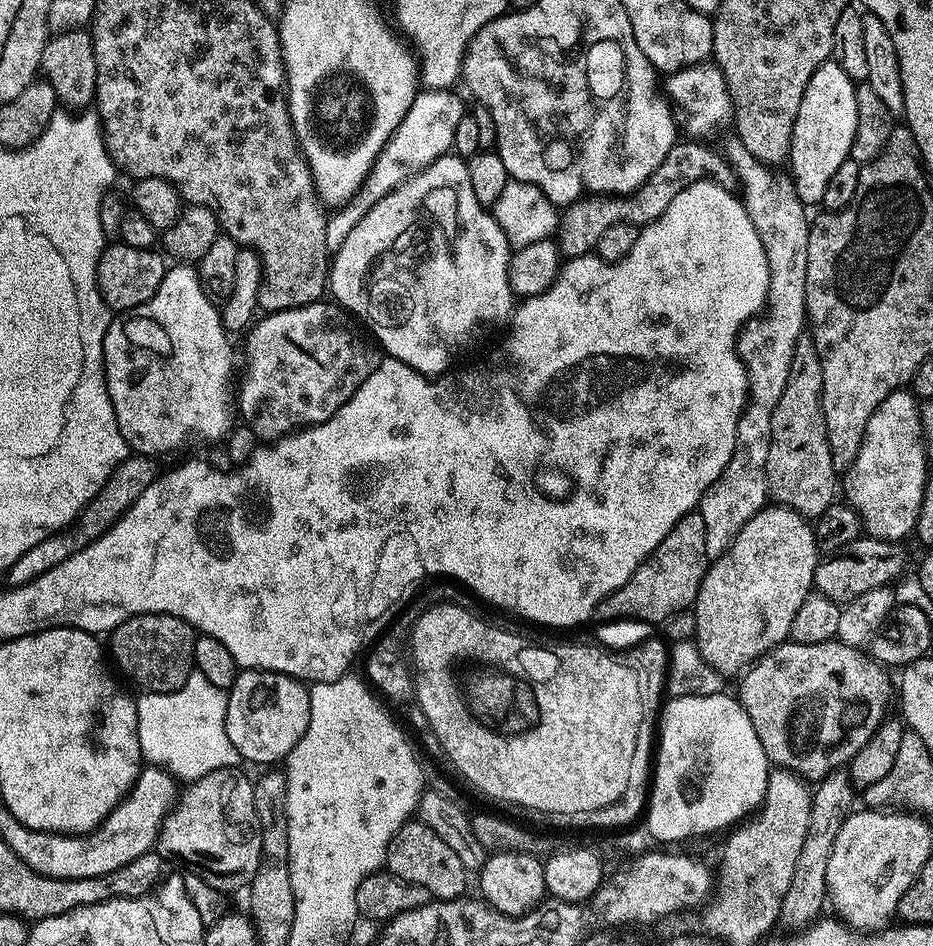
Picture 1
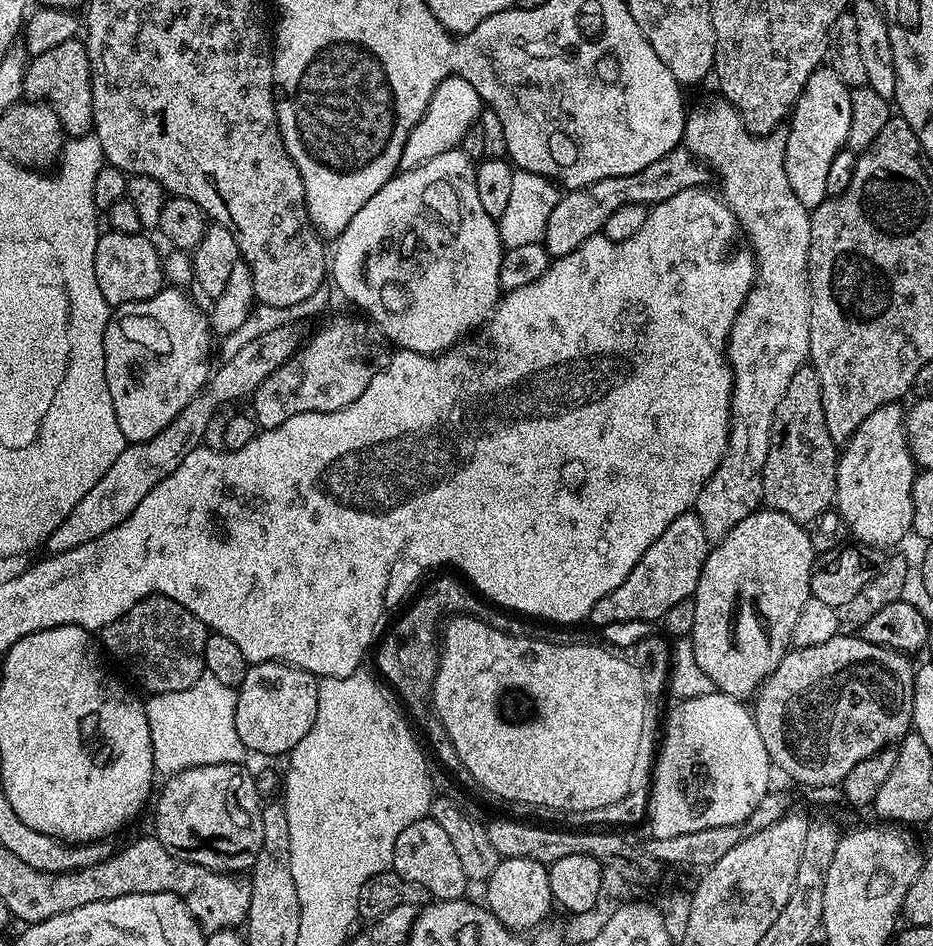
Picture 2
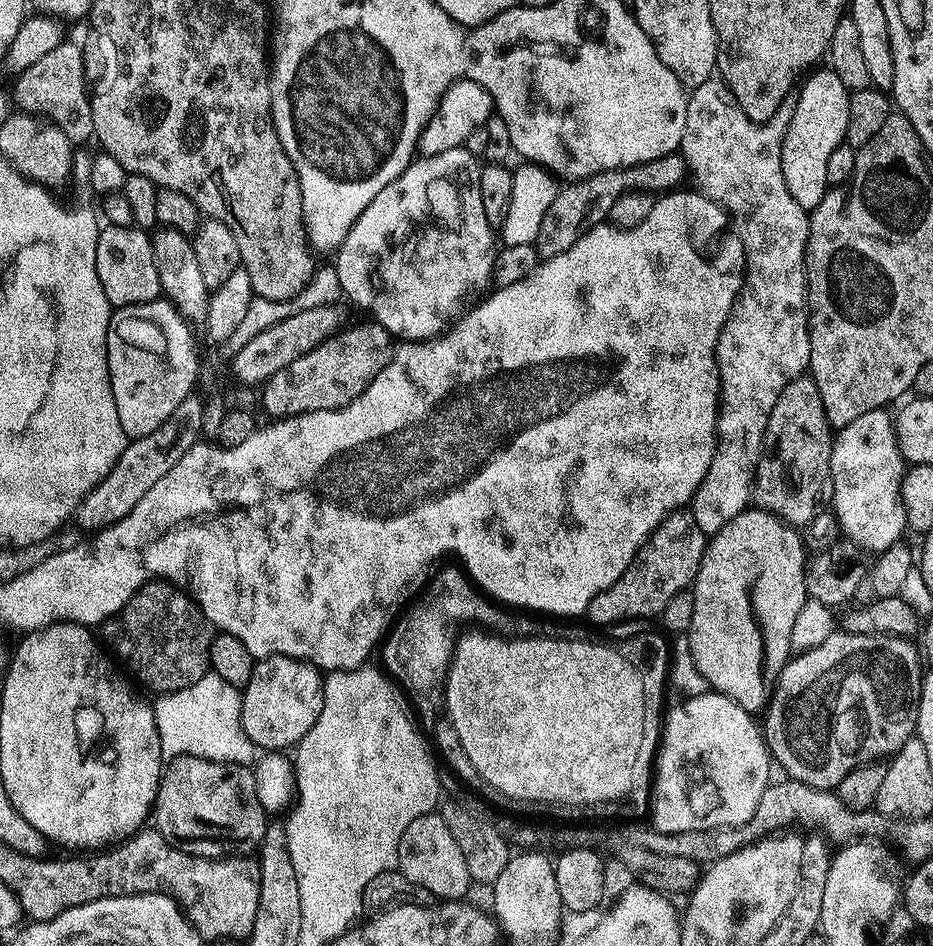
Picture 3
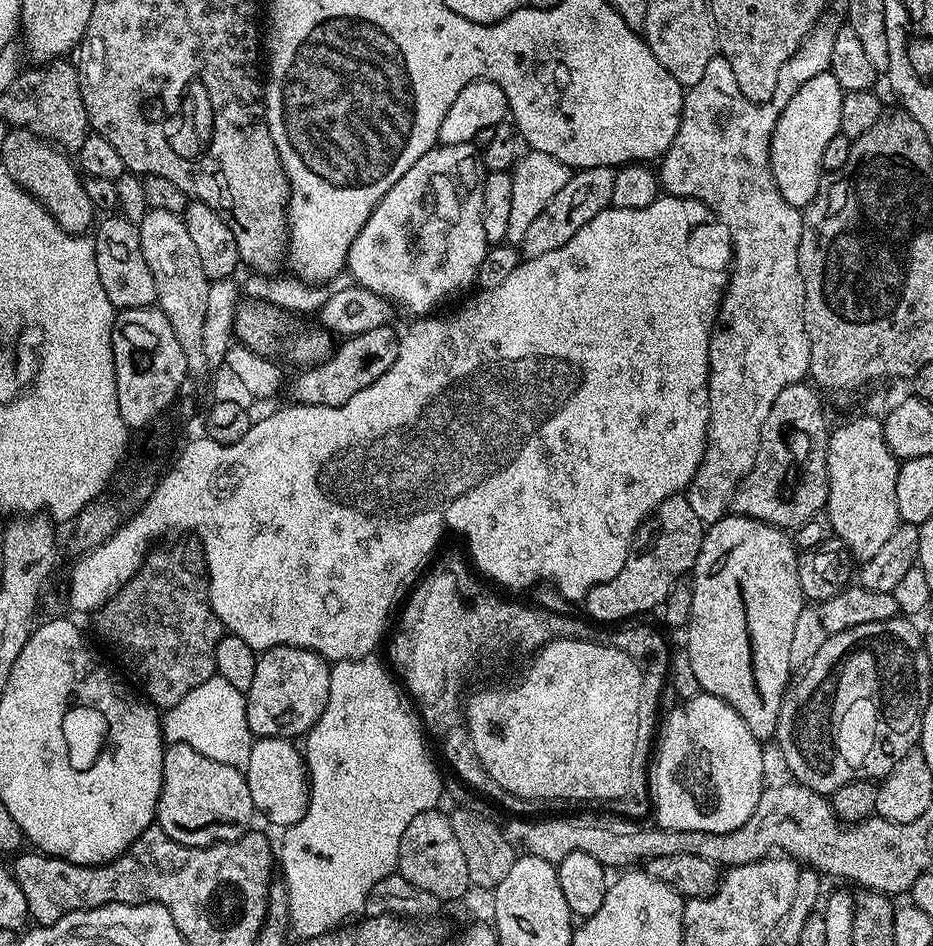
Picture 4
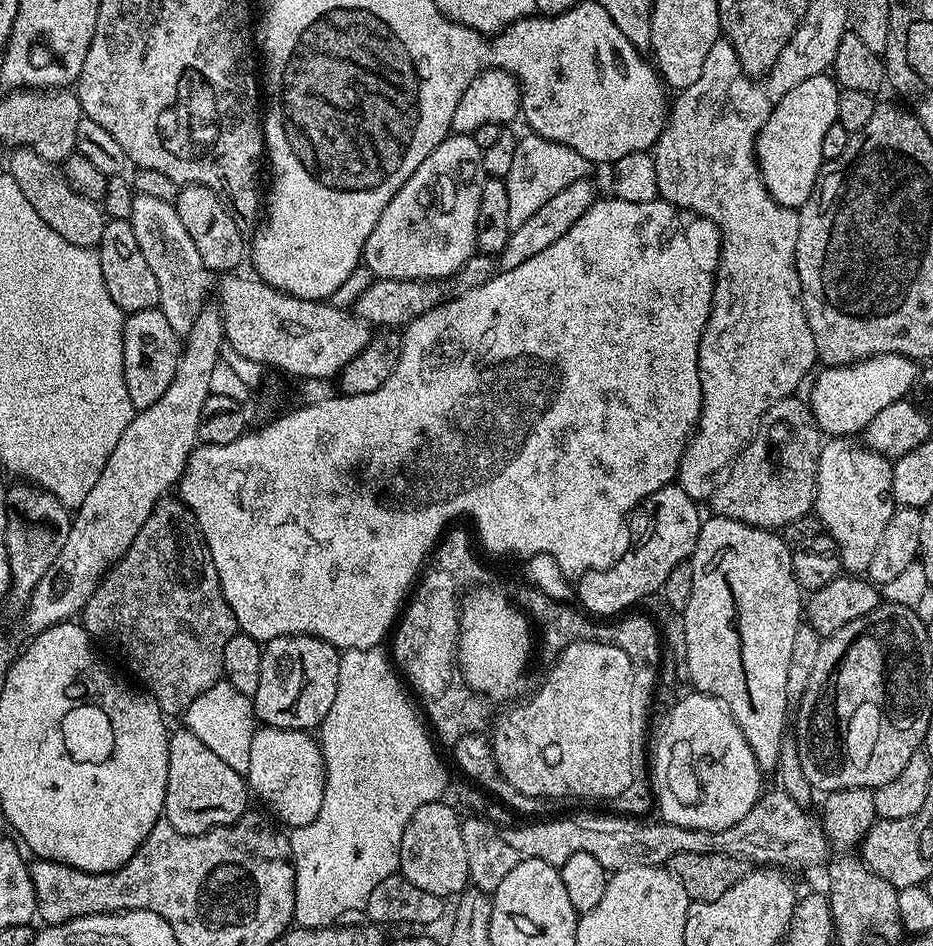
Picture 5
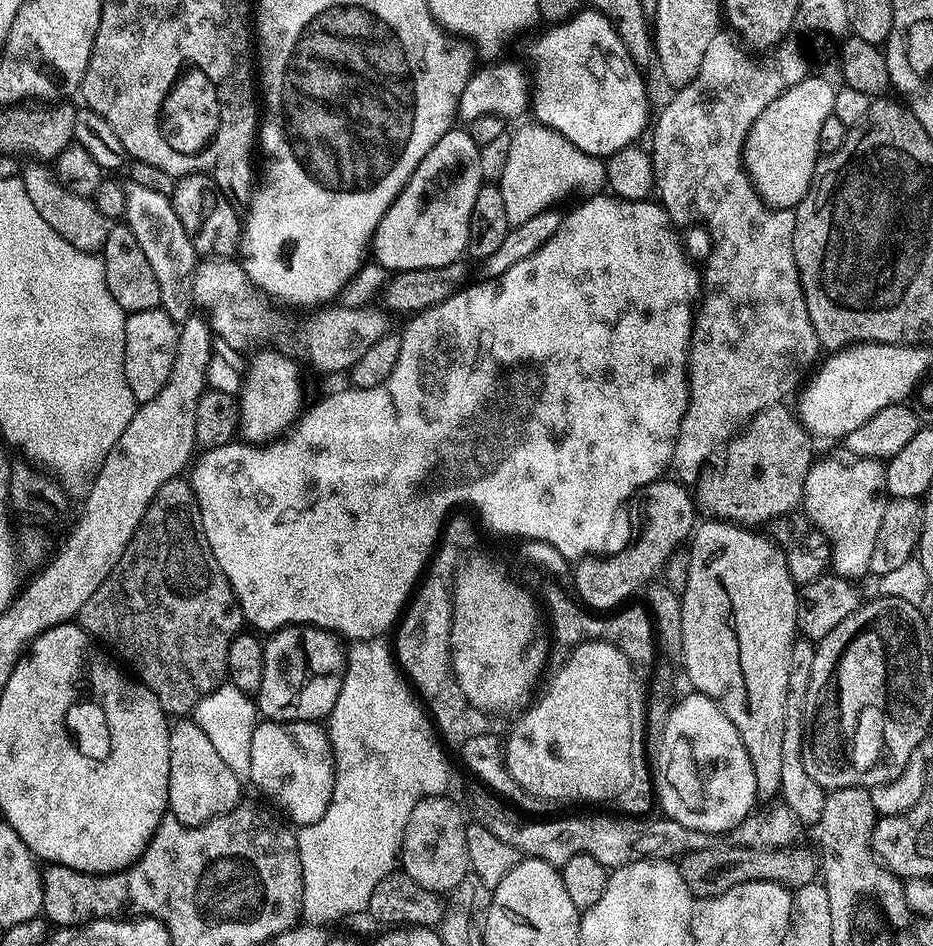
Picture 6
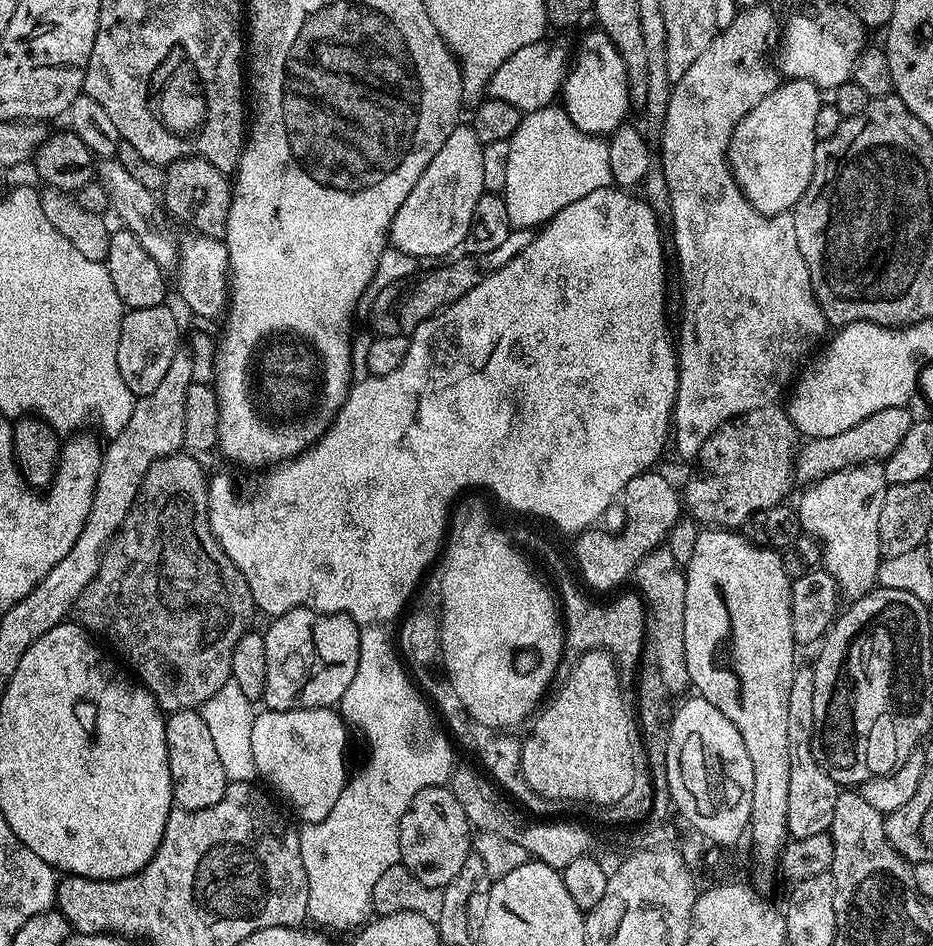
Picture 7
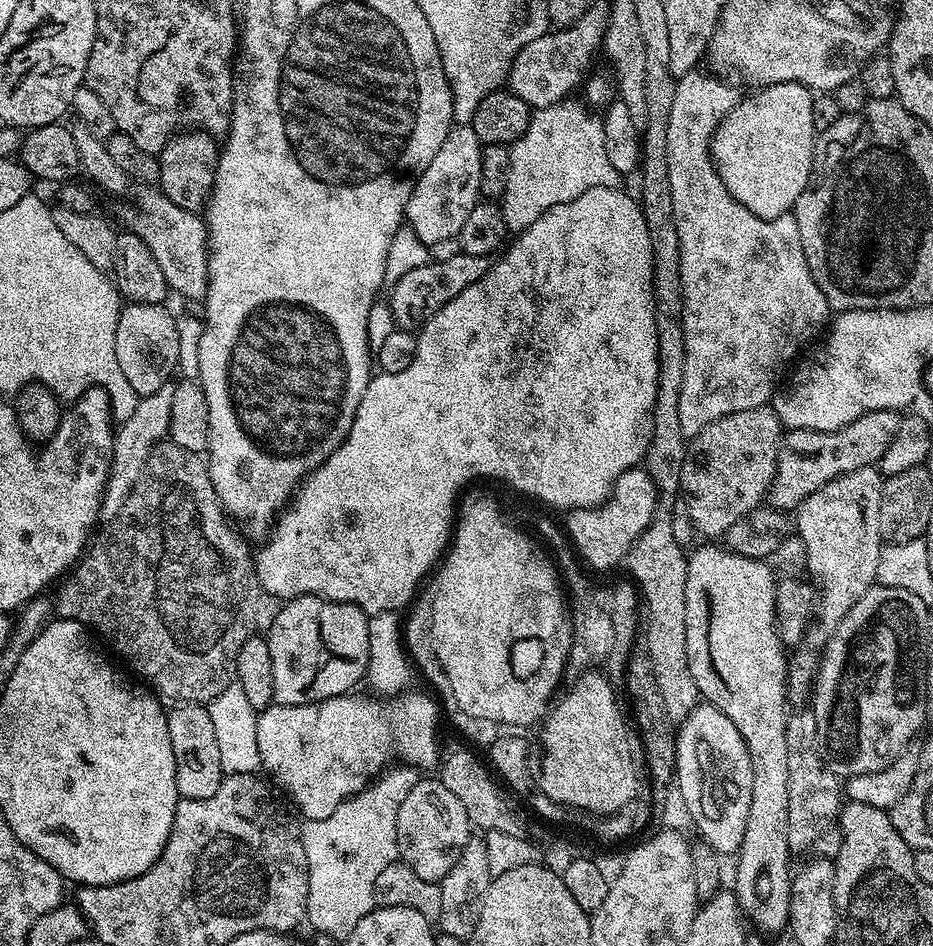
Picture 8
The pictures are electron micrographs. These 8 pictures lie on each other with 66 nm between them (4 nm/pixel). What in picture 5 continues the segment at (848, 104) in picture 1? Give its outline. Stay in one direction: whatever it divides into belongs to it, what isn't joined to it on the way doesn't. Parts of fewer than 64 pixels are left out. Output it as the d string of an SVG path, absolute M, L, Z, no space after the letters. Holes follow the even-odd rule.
M831 75L806 78L806 82L798 82L798 86L794 86L794 90L782 98L782 102L772 106L771 114L756 136L756 165L760 168L760 176L768 193L782 206L799 210L806 198L810 198L825 163L822 158L822 138L826 130L830 130L830 126L836 123L840 94L841 89Z

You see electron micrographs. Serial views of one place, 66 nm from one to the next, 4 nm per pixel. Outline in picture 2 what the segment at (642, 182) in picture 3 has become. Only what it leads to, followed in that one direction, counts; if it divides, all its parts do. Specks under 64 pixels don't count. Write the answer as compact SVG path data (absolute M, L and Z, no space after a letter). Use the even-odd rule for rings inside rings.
M677 146L670 150L670 154L662 154L658 162L650 162L650 166L638 174L602 178L584 188L565 191L550 214L550 222L546 222L546 234L542 241L544 248L552 258L570 254L578 250L582 242L597 235L603 229L606 218L610 218L618 206L661 204L666 202L666 198L674 198L674 194L682 194L682 190L701 187L707 176L710 176L709 169L697 160L696 155L688 148Z

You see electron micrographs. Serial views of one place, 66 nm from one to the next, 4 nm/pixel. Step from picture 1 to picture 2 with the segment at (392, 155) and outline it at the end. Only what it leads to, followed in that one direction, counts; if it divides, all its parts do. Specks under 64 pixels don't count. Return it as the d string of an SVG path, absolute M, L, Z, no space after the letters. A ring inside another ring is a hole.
M447 76L434 90L428 108L408 135L408 141L400 159L400 168L404 170L416 168L420 164L430 162L430 158L438 158L438 154L459 149L466 133L471 128L477 127L481 111L482 101L478 90L474 90L474 86L470 86L470 82L466 82L460 76Z

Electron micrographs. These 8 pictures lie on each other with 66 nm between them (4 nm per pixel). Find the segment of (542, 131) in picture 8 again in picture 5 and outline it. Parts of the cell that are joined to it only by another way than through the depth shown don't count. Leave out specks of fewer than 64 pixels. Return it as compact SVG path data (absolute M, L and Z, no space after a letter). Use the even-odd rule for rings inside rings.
M539 134L521 135L516 141L514 150L514 162L510 165L510 174L503 177L506 186L510 209L510 226L517 228L526 222L526 218L532 217L537 210L542 210L550 198L556 194L562 194L572 182L578 182L589 175L590 162L582 158L570 146L548 140Z

